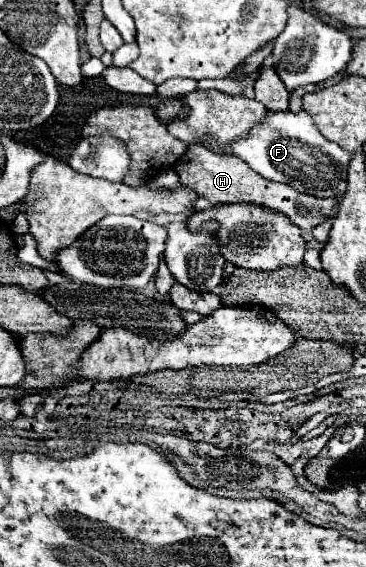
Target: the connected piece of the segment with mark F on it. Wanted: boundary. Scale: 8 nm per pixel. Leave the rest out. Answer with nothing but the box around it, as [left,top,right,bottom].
[226,112,350,198]

